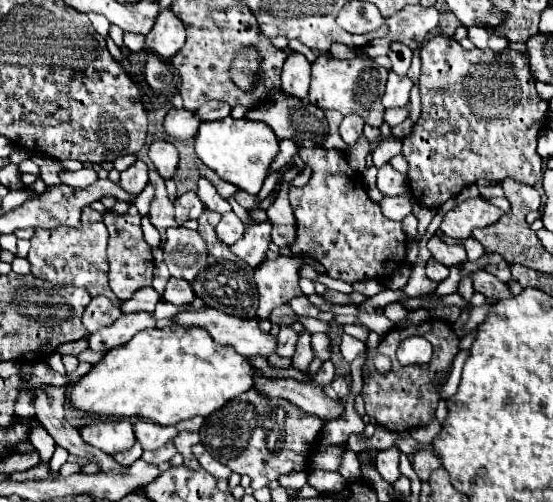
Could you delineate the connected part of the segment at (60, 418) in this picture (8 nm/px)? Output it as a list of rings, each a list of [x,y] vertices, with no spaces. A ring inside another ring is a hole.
[[[49,387],[45,391],[37,391],[35,397],[37,419],[43,423],[47,433],[55,439],[55,443],[65,447],[71,455],[77,455],[87,461],[95,461],[101,467],[101,471],[125,469],[111,455],[87,445],[79,437],[79,431],[73,425],[69,425],[69,421],[65,419],[63,405],[65,405],[65,387]]]

